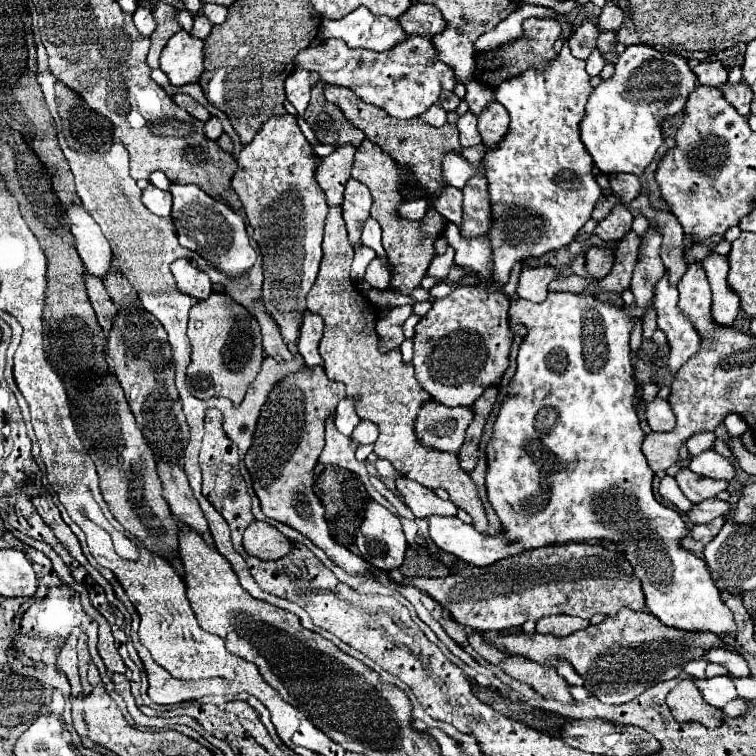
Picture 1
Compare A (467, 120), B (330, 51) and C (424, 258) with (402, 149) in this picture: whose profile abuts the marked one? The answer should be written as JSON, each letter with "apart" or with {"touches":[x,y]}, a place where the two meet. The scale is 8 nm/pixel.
{"A":{"touches":[458,135]},"B":{"touches":[372,103]},"C":{"touches":[394,159]}}

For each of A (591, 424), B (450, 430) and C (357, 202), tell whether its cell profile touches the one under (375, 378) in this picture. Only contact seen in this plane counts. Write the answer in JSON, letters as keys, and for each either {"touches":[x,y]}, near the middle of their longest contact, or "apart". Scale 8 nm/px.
{"A":{"touches":[479,531]},"B":{"touches":[423,443]},"C":{"touches":[346,226]}}

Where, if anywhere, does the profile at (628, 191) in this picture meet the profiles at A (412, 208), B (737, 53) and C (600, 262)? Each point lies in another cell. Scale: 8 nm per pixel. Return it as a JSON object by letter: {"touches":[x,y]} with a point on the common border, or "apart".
{"A":"apart","B":"apart","C":"apart"}

